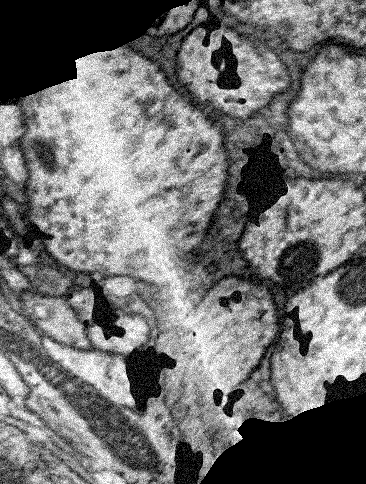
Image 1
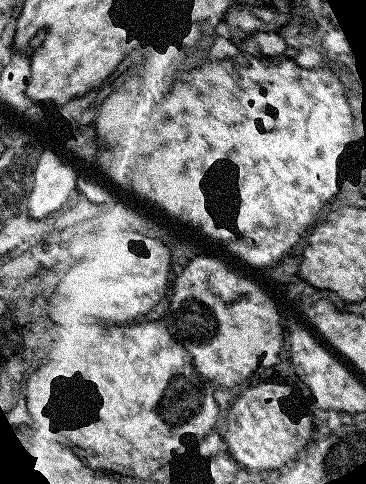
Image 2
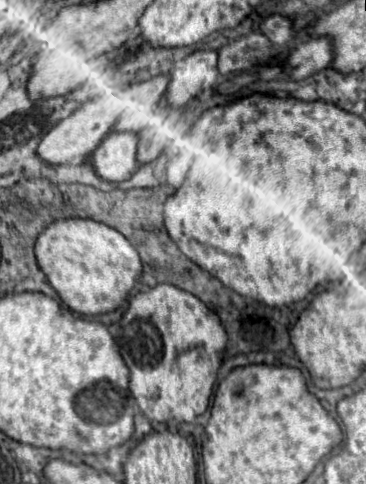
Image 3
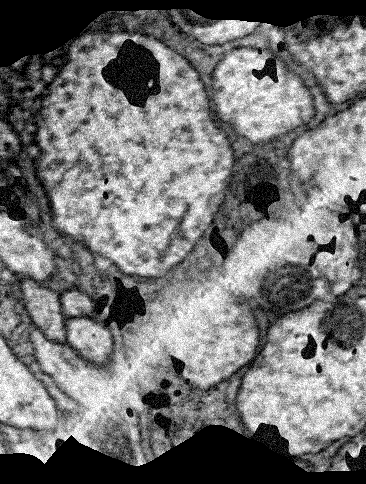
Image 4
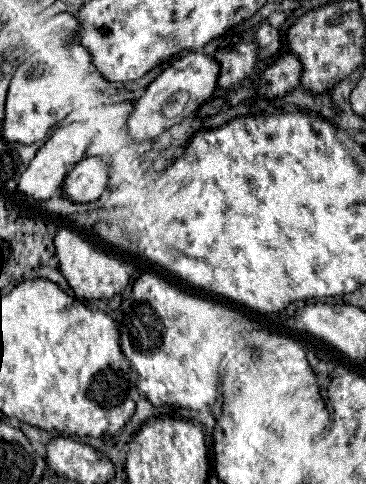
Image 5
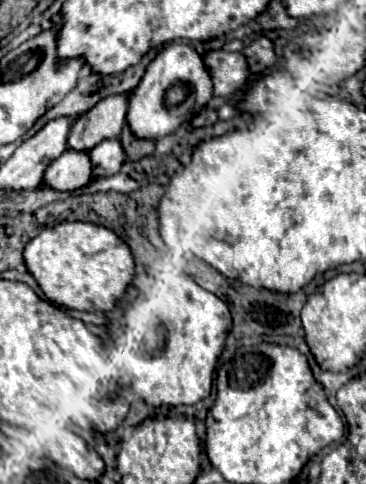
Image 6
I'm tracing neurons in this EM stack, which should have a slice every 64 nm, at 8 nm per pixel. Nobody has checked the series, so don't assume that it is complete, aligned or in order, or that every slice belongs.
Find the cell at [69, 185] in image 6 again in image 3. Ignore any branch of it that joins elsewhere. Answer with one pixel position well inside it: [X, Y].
[116, 159]

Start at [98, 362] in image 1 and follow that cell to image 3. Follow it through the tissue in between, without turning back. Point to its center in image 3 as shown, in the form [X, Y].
[72, 141]

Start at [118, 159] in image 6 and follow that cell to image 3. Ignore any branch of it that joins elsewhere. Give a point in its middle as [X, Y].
[152, 144]

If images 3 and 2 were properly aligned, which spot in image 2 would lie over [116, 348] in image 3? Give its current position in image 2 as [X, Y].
[175, 339]

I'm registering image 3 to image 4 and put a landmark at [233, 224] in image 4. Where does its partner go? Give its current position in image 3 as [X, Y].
[221, 304]

